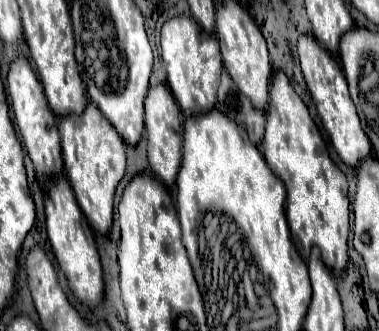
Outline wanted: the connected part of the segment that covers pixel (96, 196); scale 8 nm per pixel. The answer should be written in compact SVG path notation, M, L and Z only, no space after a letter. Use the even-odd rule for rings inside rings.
M88 102L82 114L70 114L64 116L60 120L60 138L62 138L62 156L64 156L64 170L66 170L66 178L76 194L78 206L82 208L86 220L90 222L90 226L100 232L106 234L112 228L112 202L114 202L114 192L116 186L120 184L124 170L126 170L126 154L124 154L124 140L120 138L120 134L116 134L116 130L112 130L112 124L104 118L104 114L100 114L100 110L96 110L94 102Z

